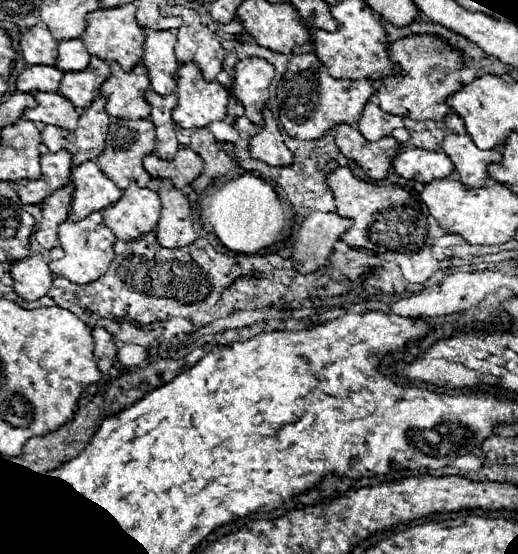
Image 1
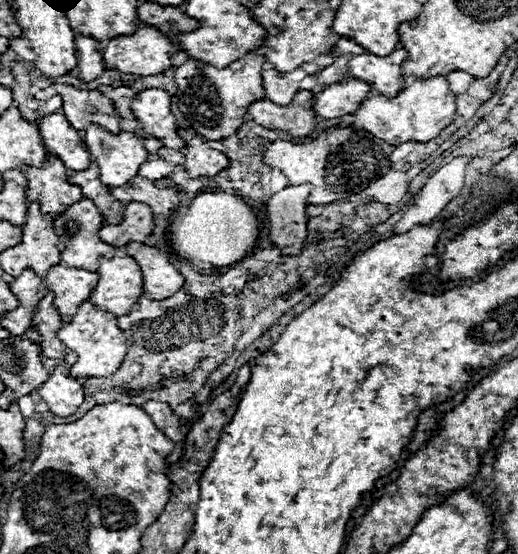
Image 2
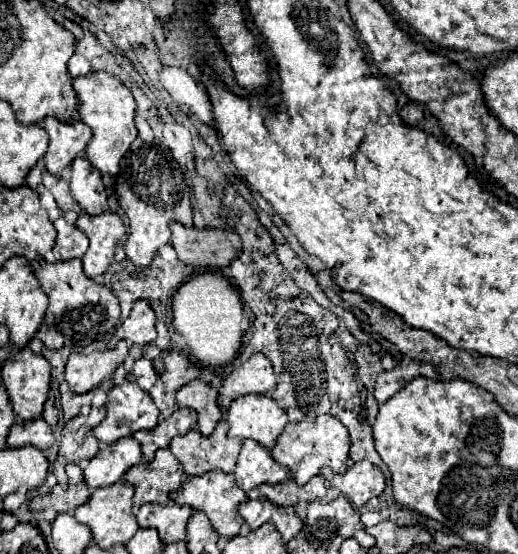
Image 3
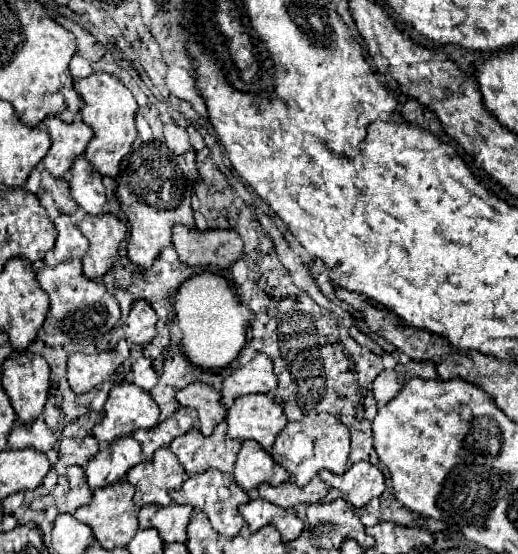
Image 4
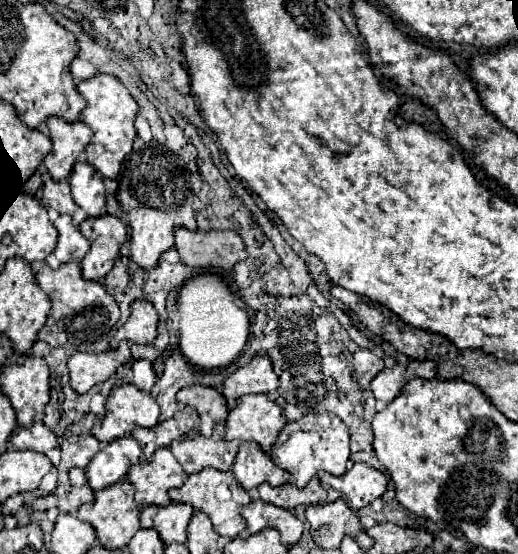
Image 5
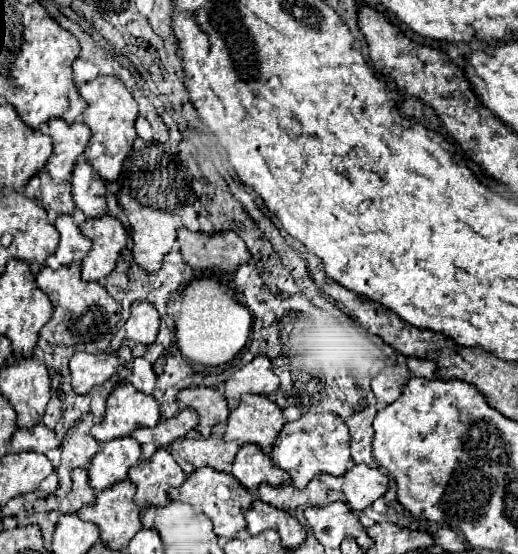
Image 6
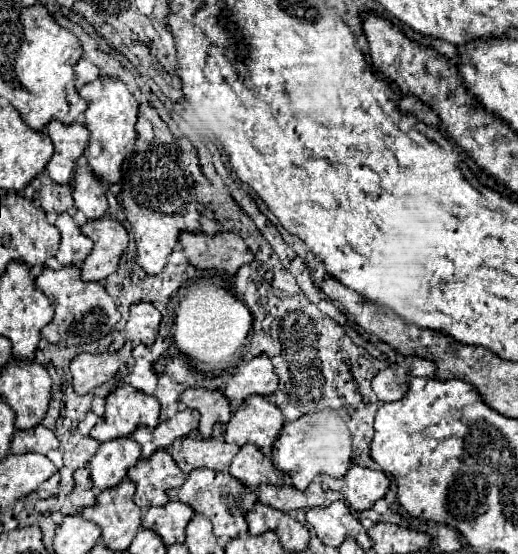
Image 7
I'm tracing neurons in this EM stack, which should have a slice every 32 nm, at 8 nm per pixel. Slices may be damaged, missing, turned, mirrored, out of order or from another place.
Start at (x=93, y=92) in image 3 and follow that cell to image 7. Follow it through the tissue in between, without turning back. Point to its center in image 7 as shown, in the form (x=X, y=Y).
(x=111, y=112)

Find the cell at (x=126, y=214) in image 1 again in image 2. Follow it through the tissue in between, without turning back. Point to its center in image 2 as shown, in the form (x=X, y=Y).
(x=120, y=282)

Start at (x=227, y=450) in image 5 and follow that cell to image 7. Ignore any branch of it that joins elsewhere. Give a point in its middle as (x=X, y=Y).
(x=190, y=454)

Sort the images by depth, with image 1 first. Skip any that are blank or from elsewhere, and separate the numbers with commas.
1, 2, 3, 4, 5, 6, 7

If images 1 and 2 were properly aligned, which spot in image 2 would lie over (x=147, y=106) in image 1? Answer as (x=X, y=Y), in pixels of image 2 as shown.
(x=76, y=187)

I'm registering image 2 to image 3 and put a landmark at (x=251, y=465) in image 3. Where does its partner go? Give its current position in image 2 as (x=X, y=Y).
(x=71, y=282)

